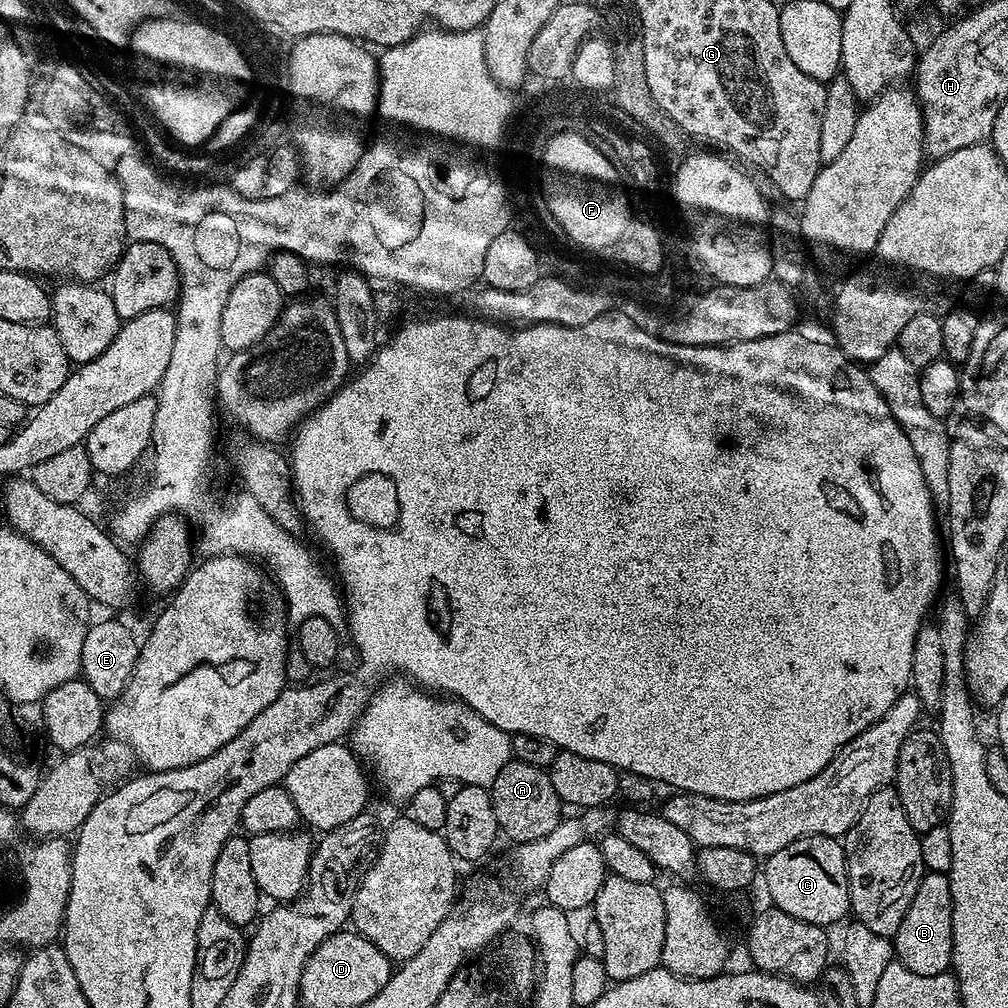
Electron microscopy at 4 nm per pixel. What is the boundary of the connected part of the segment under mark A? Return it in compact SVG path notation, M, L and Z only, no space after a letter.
M515 758L508 760L498 778L494 778L491 789L494 802L494 818L498 822L500 832L512 839L513 845L529 844L538 838L546 838L554 826L562 819L562 801L558 798L558 790L554 790L554 782L550 782L547 771L538 766L530 766L530 762L522 762Z

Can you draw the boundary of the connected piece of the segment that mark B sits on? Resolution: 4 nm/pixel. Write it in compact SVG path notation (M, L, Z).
M925 871L918 882L918 890L914 890L914 898L902 918L894 937L894 956L906 970L914 970L914 974L933 976L942 974L952 968L952 931L954 918L952 917L952 895L950 882L943 872Z

